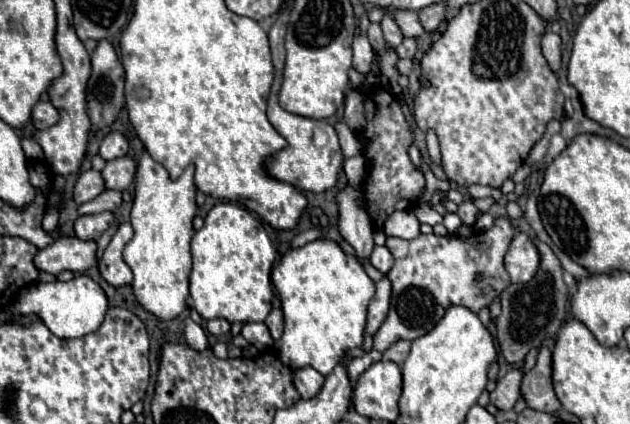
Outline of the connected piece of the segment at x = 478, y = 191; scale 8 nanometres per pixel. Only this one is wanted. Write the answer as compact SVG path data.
M471 185L467 191L469 191L469 195L471 195L473 199L477 199L477 197L493 197L495 201L499 201L499 199L501 199L501 191L499 191L499 189L495 189L495 187Z

